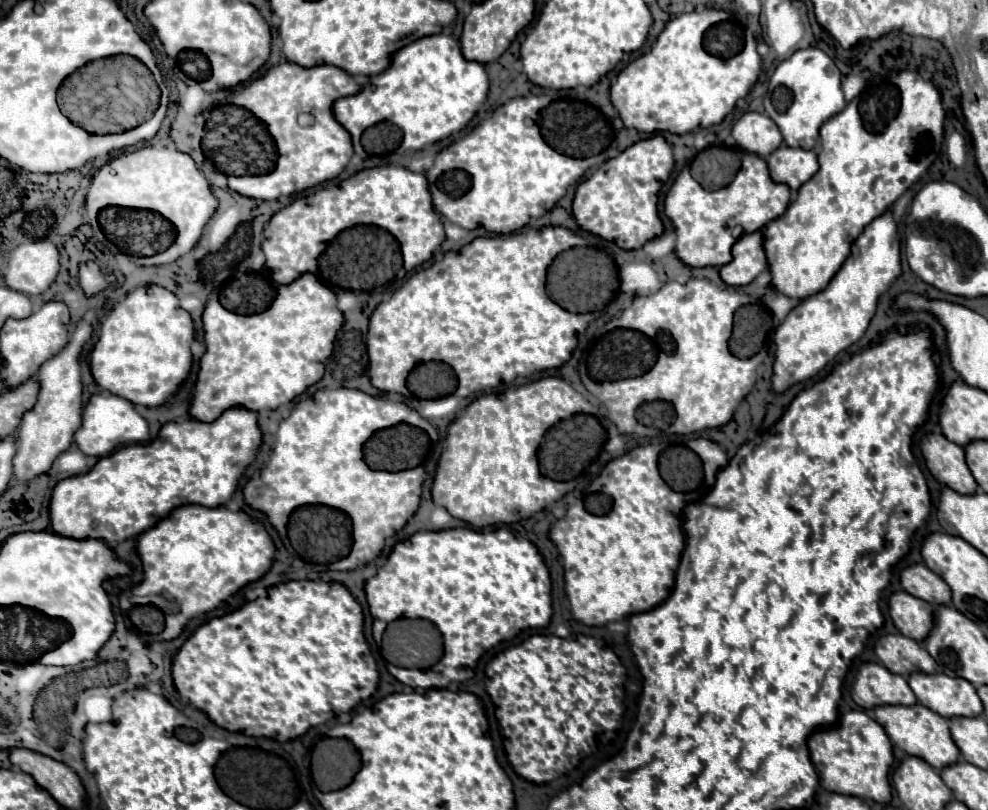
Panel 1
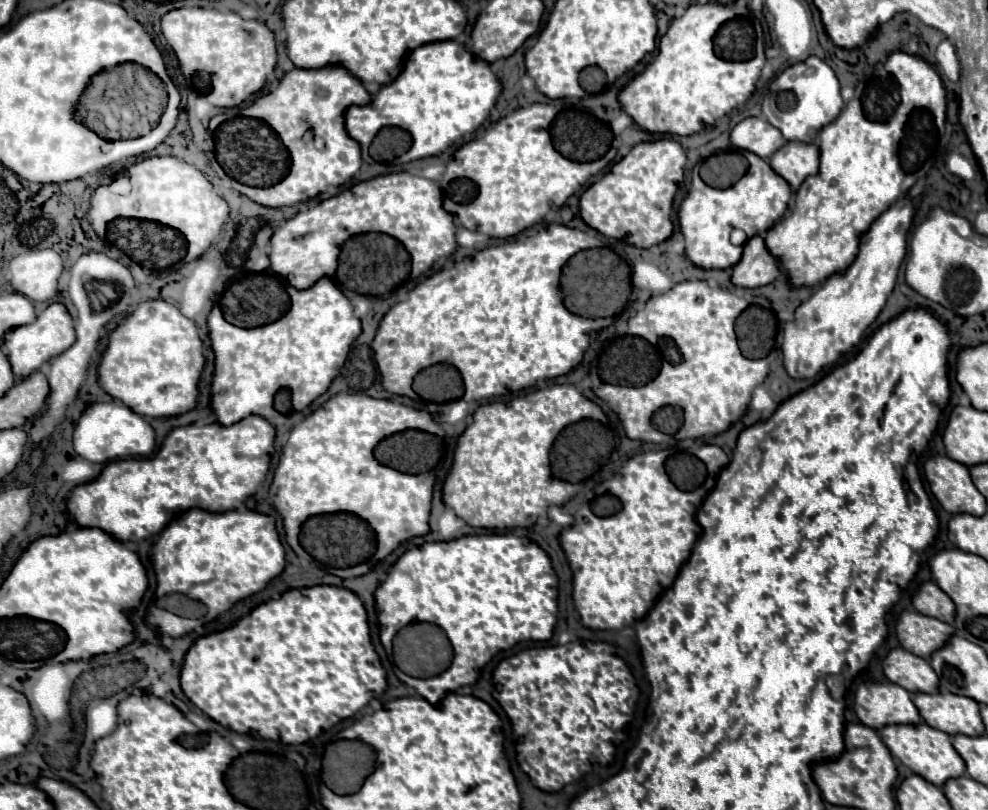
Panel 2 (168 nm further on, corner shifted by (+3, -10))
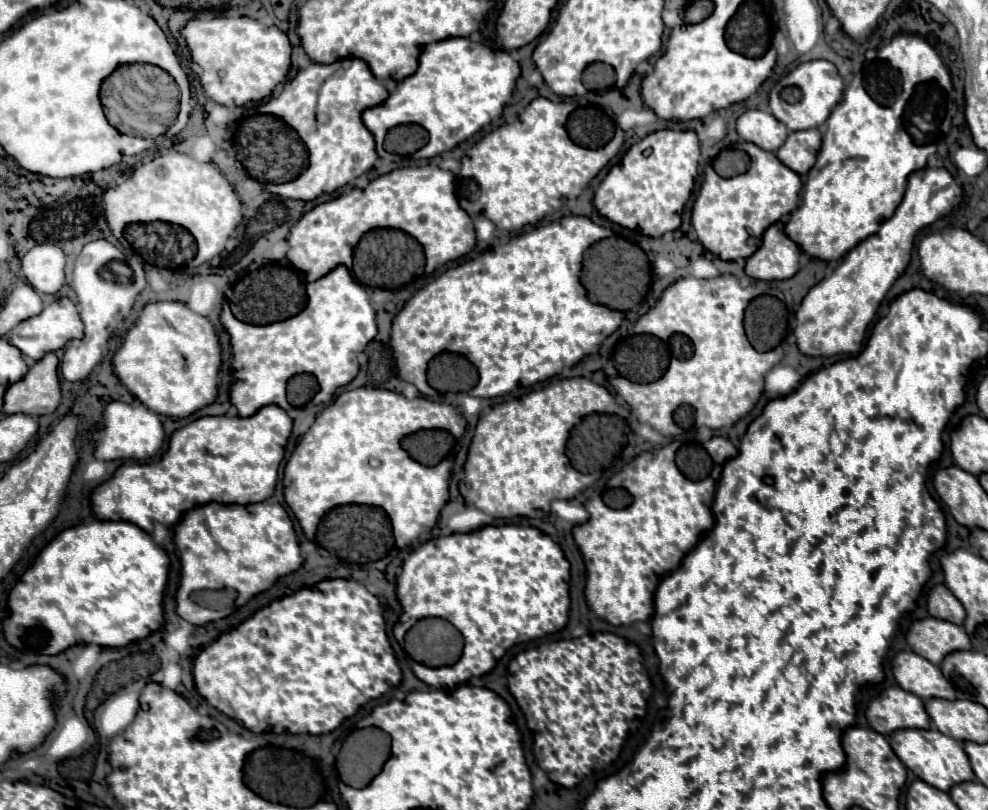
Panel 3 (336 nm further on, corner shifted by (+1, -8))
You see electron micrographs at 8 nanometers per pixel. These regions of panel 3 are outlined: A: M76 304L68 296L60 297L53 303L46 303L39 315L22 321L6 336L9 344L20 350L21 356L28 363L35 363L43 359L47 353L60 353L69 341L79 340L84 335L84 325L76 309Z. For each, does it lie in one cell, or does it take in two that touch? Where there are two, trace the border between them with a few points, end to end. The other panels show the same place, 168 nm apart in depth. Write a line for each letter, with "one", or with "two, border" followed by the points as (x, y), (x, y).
A: one

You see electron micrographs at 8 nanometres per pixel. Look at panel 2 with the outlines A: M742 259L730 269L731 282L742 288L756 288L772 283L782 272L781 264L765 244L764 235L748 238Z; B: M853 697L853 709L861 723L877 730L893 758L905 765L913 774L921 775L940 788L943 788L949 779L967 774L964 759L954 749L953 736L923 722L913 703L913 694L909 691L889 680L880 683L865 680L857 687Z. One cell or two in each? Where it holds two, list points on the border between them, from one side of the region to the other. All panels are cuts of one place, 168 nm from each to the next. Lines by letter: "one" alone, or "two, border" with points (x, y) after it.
A: one
B: two, border (922, 722), (920, 721), (916, 724), (886, 724), (878, 731)

